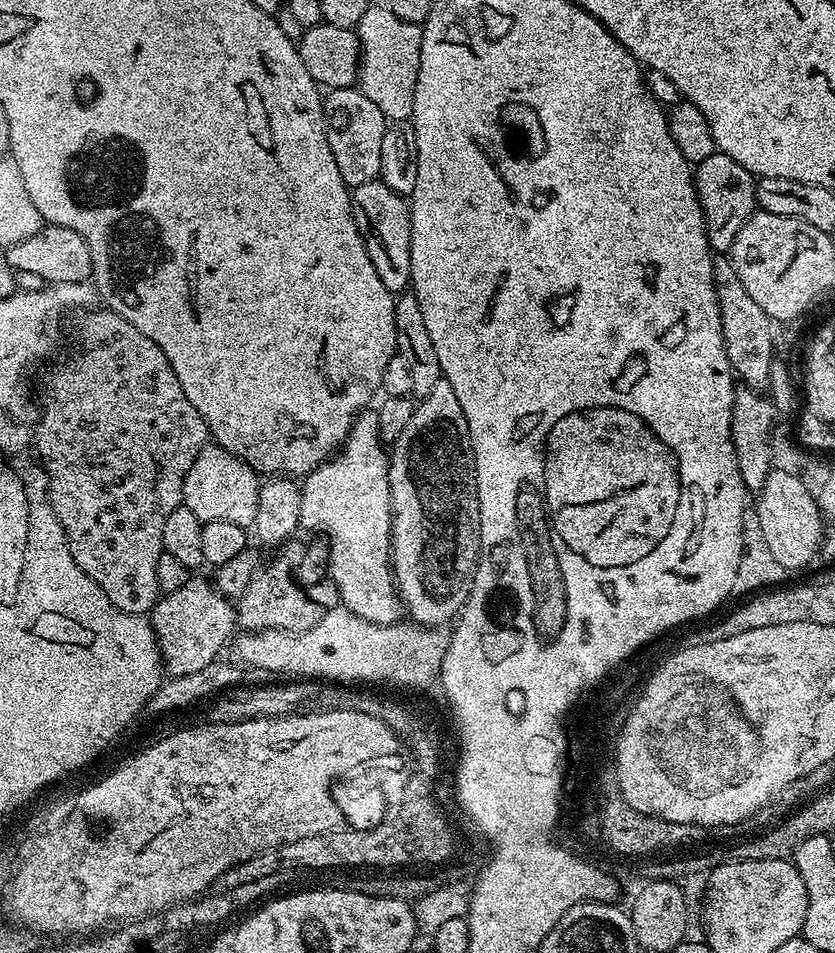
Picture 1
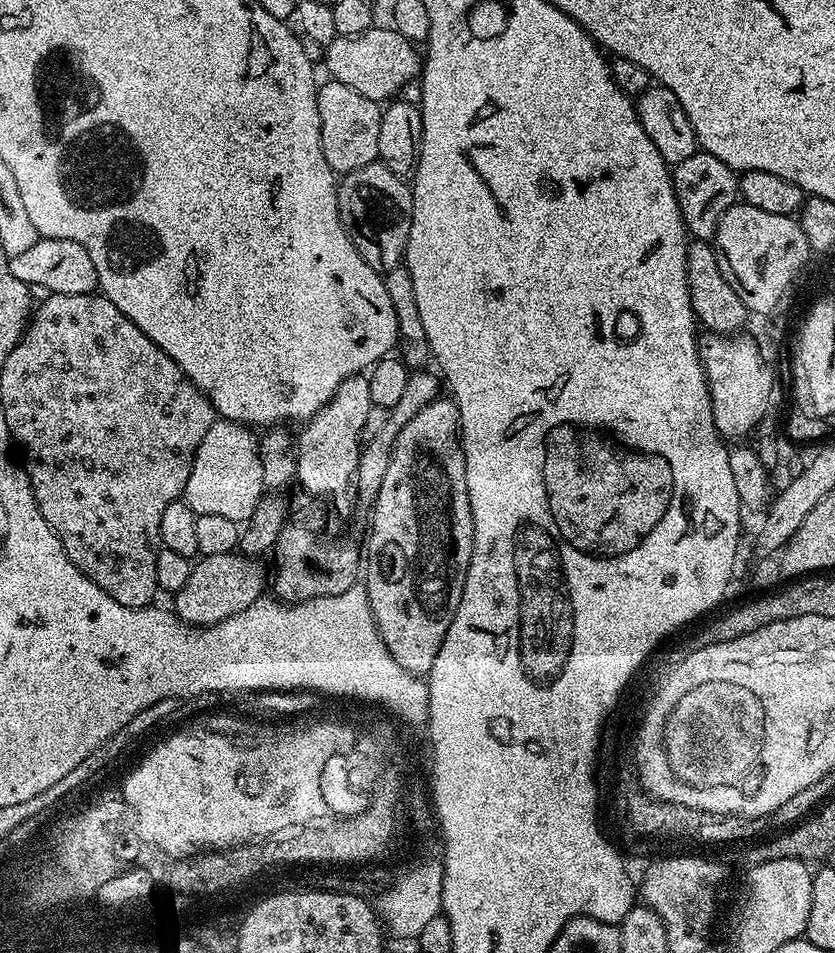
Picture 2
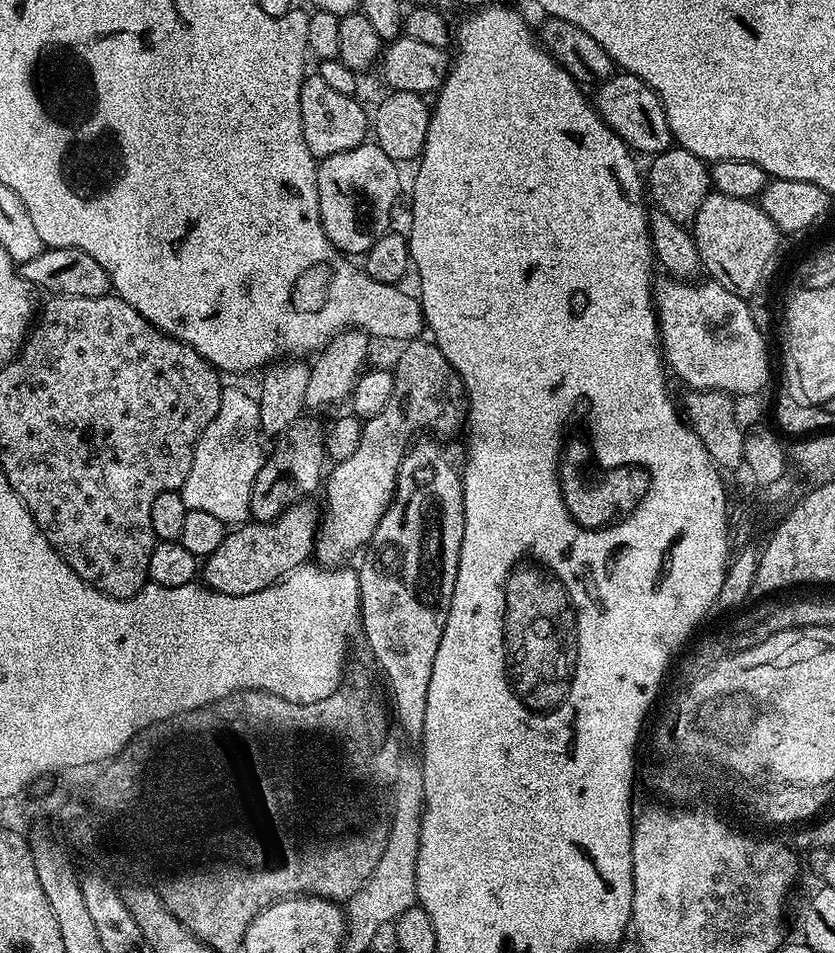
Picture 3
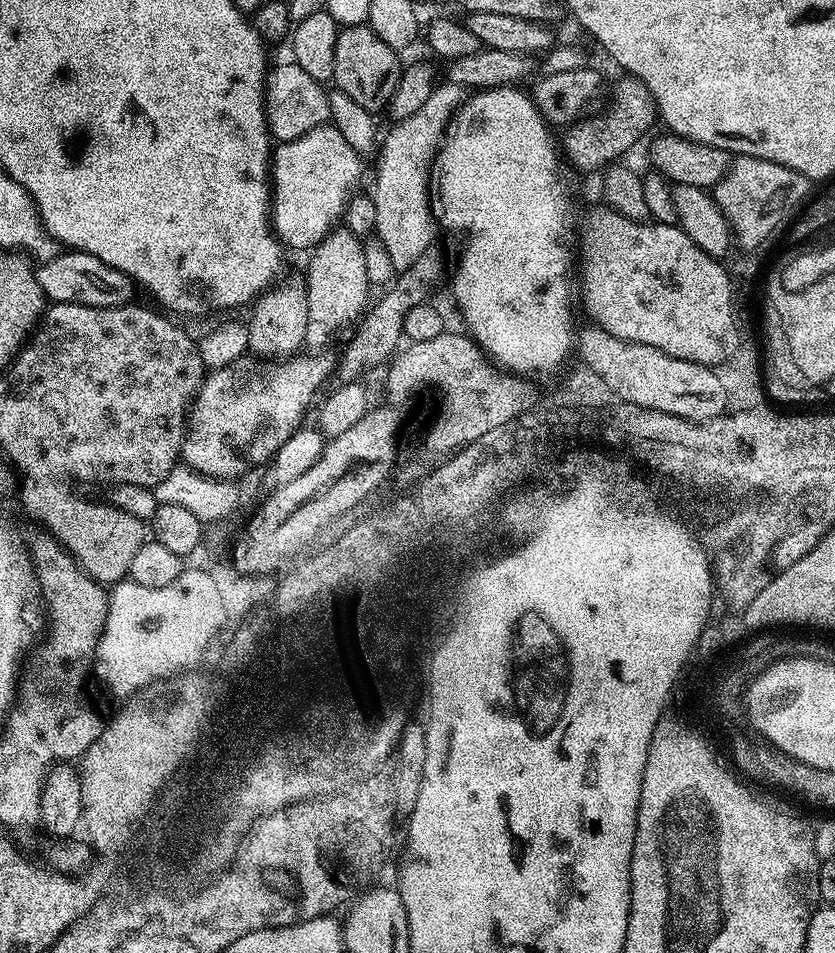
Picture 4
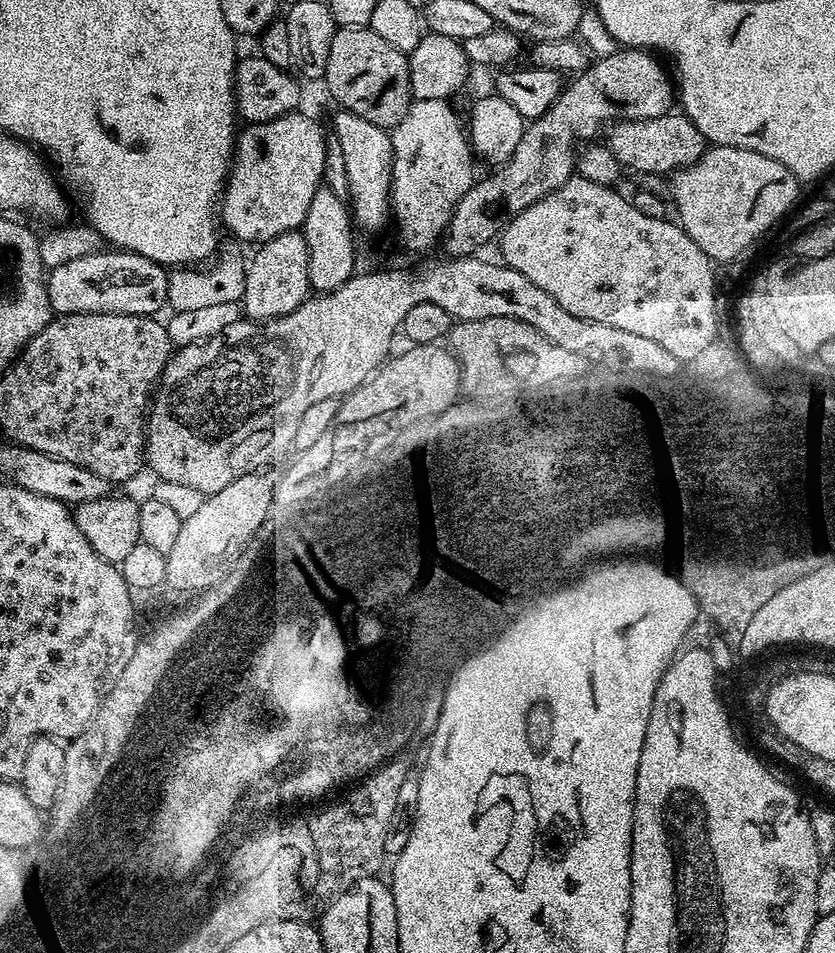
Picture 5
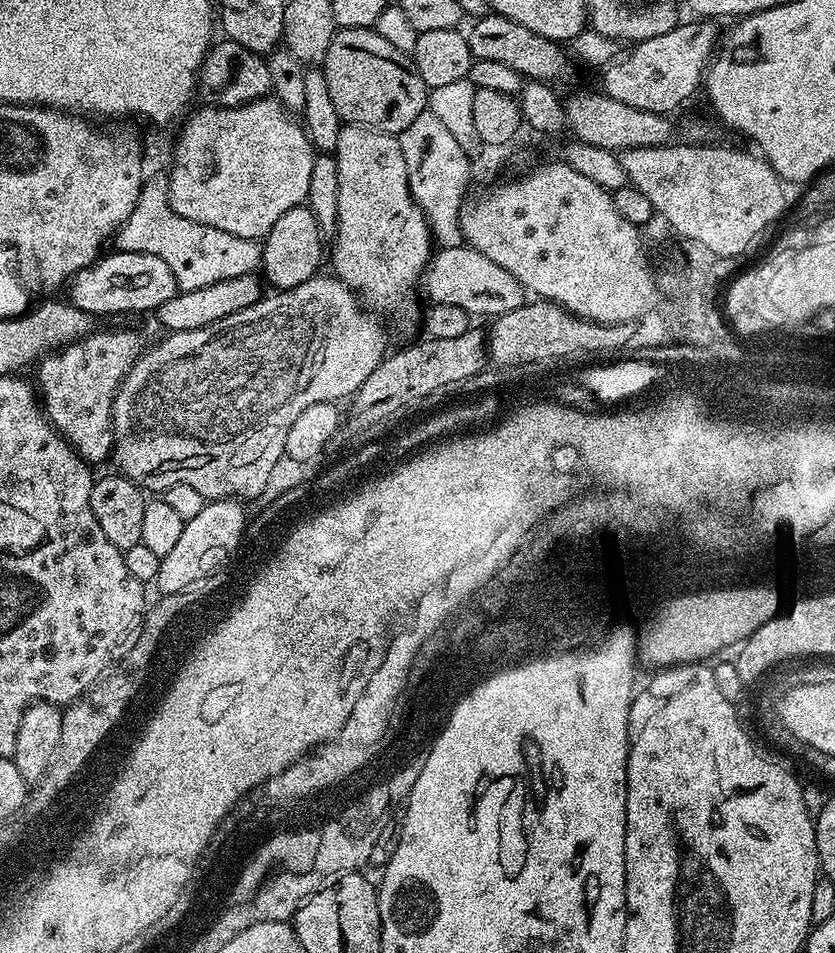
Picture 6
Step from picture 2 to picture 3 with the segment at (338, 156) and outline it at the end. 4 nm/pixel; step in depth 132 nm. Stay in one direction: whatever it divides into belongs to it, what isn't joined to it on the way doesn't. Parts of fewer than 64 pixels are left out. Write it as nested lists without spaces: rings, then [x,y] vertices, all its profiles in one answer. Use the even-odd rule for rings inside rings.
[[[317,74],[305,75],[300,91],[300,113],[302,134],[310,154],[323,158],[354,150],[354,146],[365,143],[370,136],[370,112],[359,104],[355,95],[340,94],[324,82]]]

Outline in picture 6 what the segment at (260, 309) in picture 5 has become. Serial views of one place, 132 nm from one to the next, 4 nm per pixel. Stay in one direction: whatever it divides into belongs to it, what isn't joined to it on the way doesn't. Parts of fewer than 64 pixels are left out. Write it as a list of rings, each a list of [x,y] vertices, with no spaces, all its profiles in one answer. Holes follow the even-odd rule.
[[[304,204],[294,206],[270,226],[262,241],[264,253],[260,259],[260,268],[265,281],[267,279],[276,290],[302,286],[311,276],[321,271],[320,263],[326,260],[326,240],[320,234],[318,218]]]

